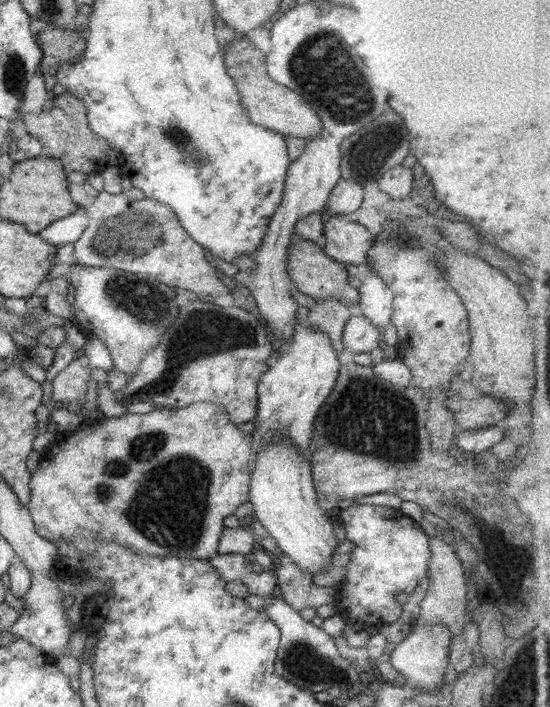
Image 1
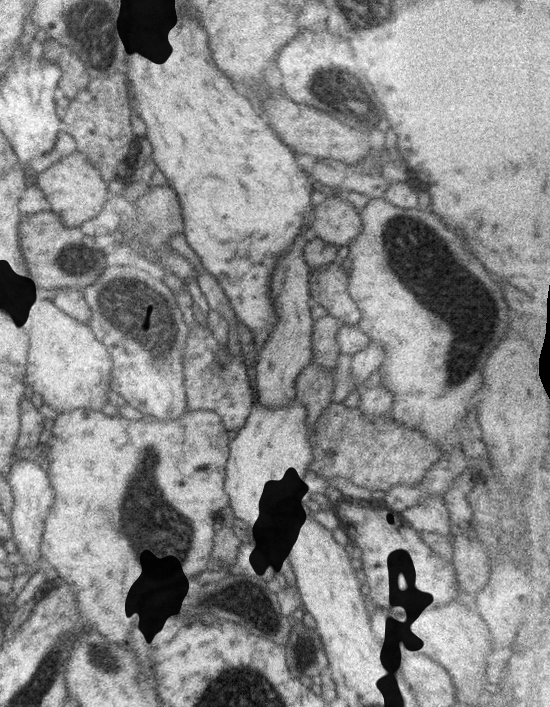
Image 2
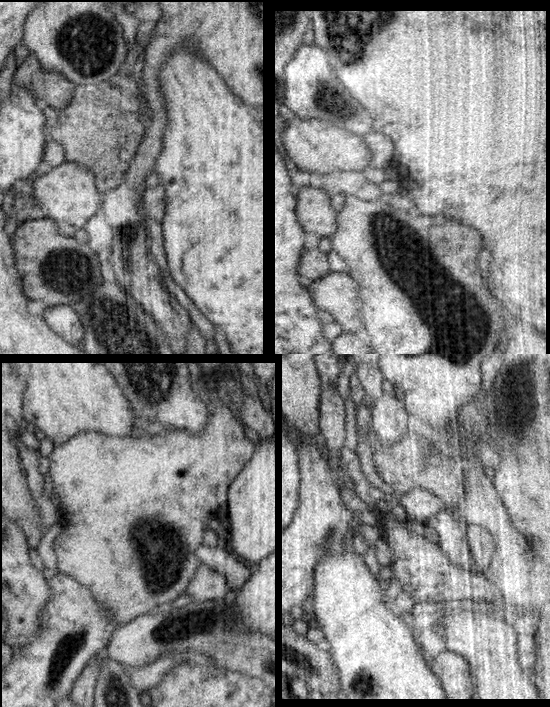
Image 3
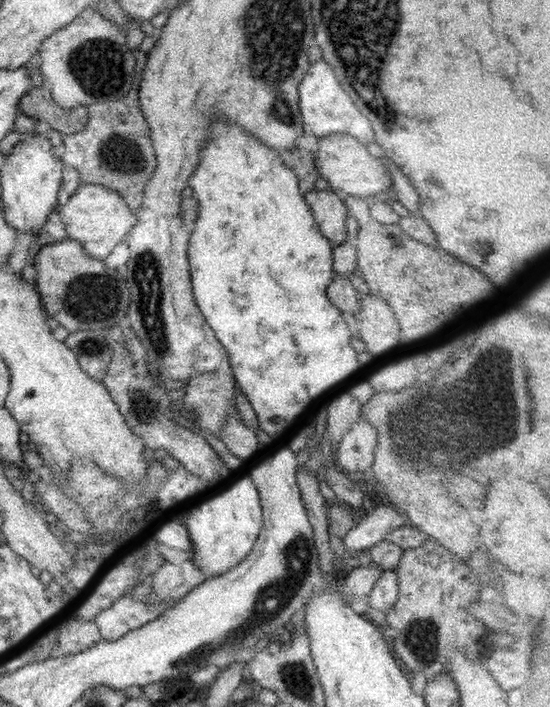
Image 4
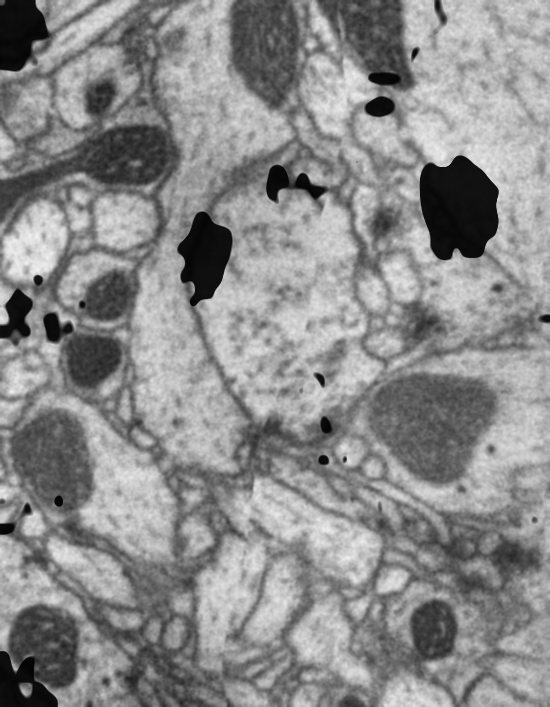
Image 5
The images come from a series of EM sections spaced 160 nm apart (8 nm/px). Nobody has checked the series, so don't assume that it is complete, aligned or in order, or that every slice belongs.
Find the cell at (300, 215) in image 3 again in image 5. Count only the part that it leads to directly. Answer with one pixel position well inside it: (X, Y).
(315, 175)

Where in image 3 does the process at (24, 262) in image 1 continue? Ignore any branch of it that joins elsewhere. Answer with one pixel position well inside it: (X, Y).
(52, 267)

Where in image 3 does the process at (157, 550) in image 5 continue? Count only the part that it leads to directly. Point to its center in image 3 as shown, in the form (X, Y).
(65, 393)

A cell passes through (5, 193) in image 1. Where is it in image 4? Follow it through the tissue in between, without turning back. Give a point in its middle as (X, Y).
(98, 219)

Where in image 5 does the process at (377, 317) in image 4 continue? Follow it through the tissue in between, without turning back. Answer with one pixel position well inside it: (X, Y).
(396, 269)

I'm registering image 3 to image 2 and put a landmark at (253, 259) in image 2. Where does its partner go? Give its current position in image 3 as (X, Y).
(229, 262)

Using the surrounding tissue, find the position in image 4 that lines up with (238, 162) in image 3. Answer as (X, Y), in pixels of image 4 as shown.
(257, 182)

